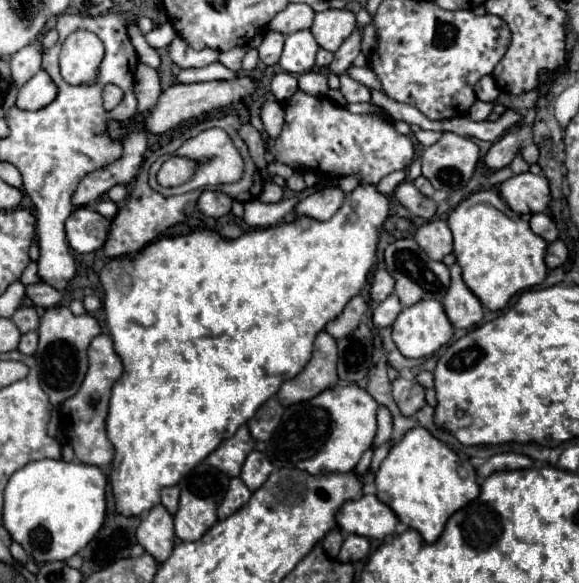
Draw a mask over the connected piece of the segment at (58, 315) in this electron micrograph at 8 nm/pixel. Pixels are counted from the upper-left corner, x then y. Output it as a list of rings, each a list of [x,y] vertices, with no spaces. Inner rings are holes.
[[[49,307],[41,317],[39,325],[39,347],[35,351],[35,361],[41,373],[41,389],[49,395],[53,407],[59,407],[67,397],[73,397],[83,383],[87,373],[87,349],[93,337],[101,333],[101,325],[89,313],[73,315],[69,307]]]

